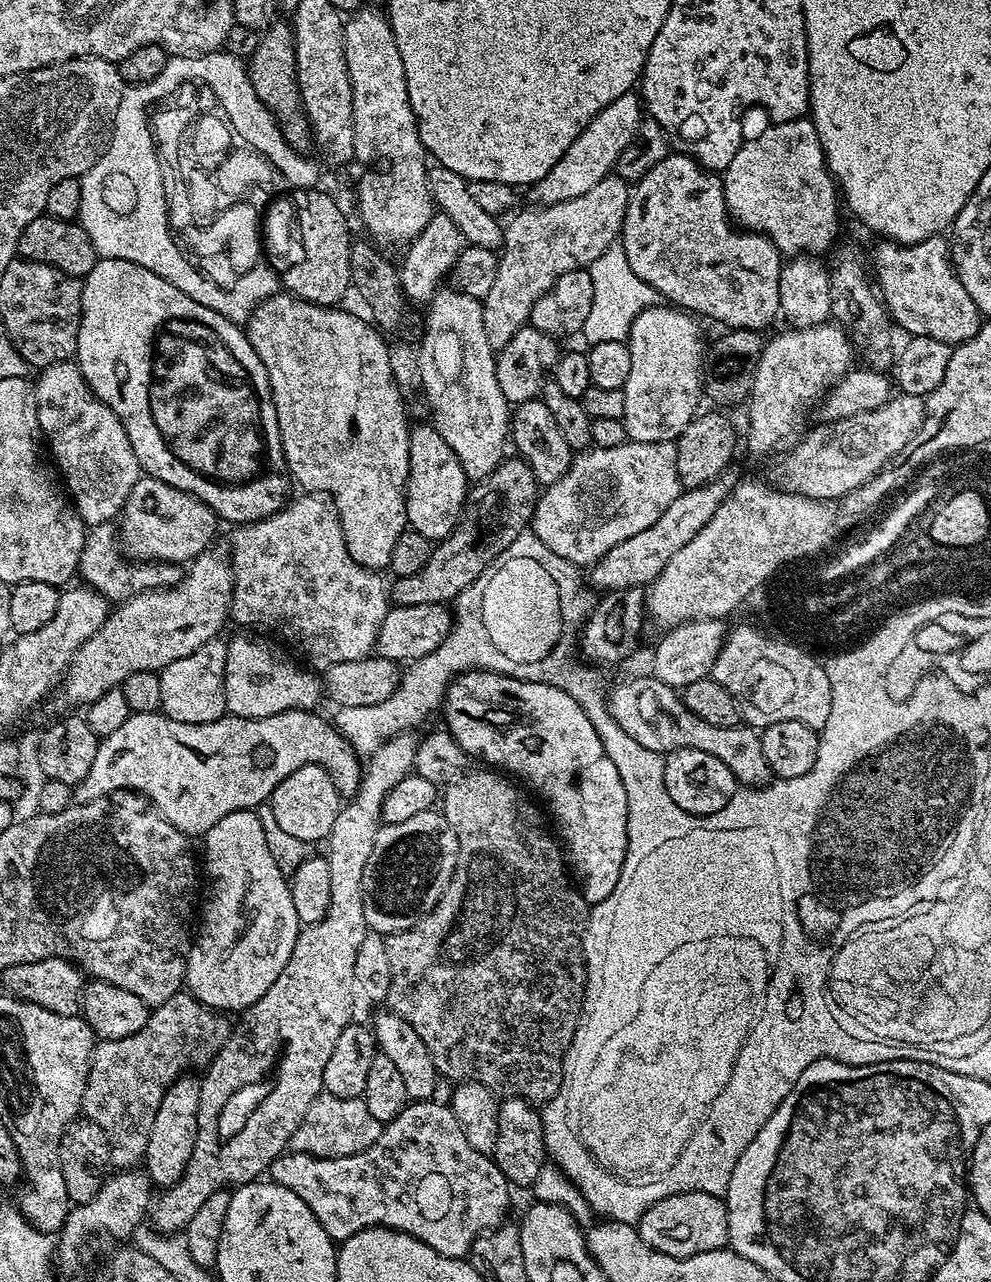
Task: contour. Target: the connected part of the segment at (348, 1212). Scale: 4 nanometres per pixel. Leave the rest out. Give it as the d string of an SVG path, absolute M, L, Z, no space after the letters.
M435 1099L409 1103L408 1107L402 1110L402 1114L398 1114L398 1118L394 1118L389 1124L384 1125L378 1142L374 1142L374 1146L370 1146L358 1154L350 1154L342 1158L320 1160L318 1163L317 1157L311 1156L309 1152L294 1152L288 1150L268 1167L267 1175L276 1184L286 1186L286 1190L294 1190L294 1194L298 1194L298 1198L302 1198L302 1202L306 1202L306 1206L313 1208L318 1222L322 1222L326 1234L330 1234L333 1241L343 1242L349 1240L351 1236L367 1228L393 1228L399 1232L410 1234L422 1242L426 1242L426 1246L430 1246L430 1250L438 1250L438 1254L446 1254L455 1260L467 1257L471 1253L473 1242L477 1237L487 1231L493 1231L505 1221L507 1217L505 1214L510 1204L510 1191L512 1191L512 1186L509 1184L508 1179L505 1178L505 1175L498 1170L496 1162L487 1153L474 1150L470 1146L470 1142L466 1142L466 1134L458 1122L458 1118L454 1118L451 1107L447 1103L436 1103L437 1101Z

